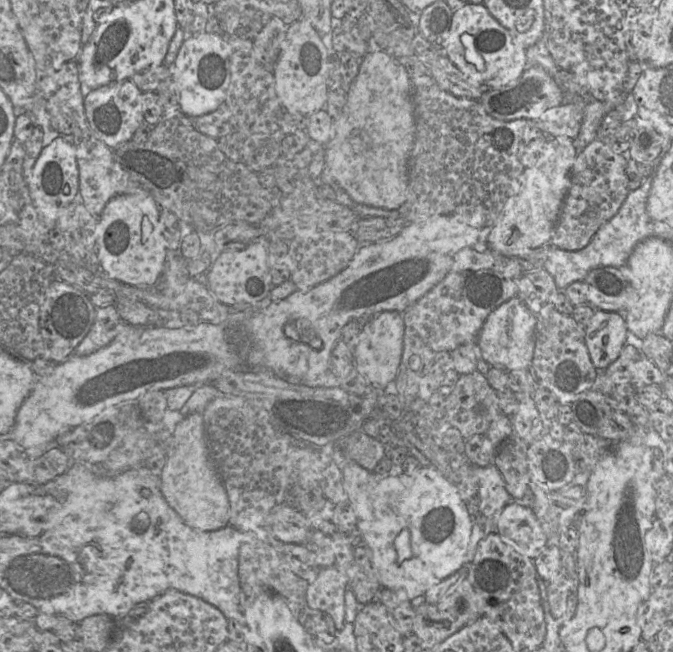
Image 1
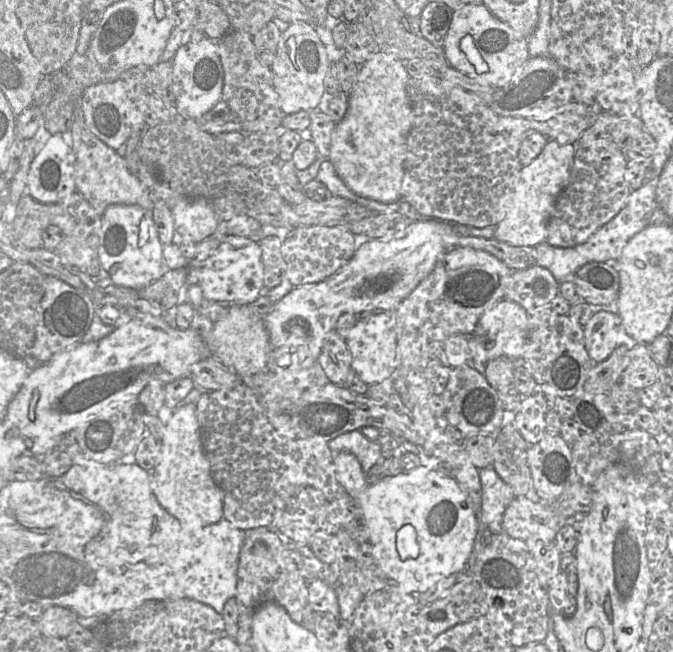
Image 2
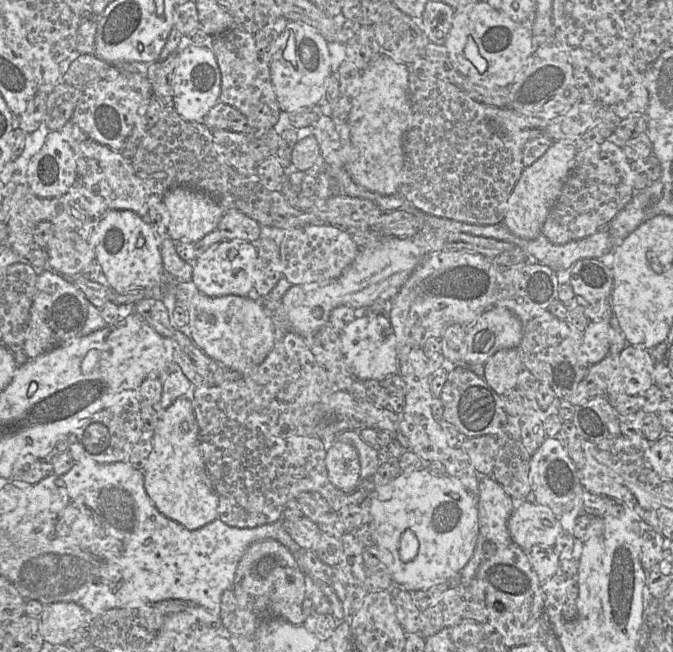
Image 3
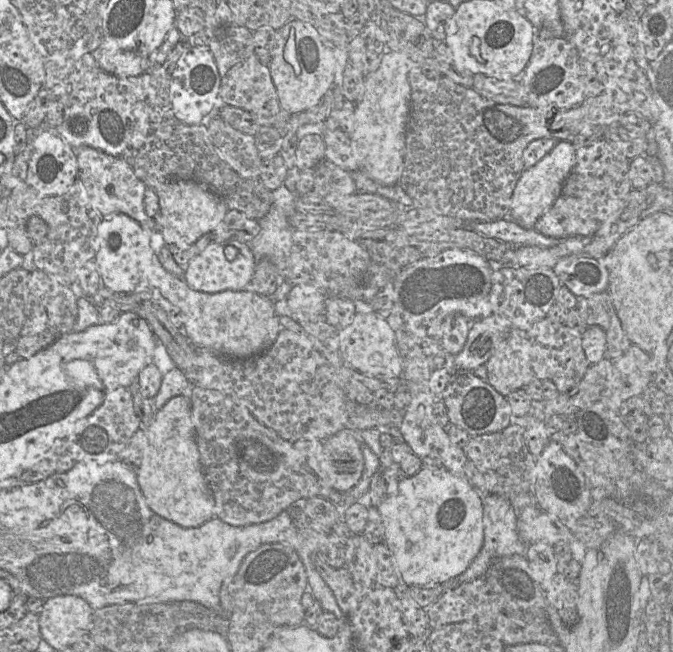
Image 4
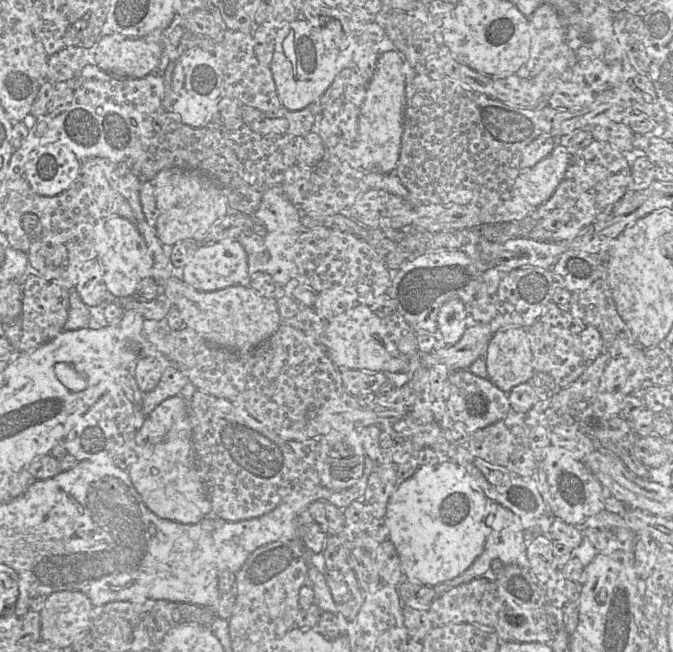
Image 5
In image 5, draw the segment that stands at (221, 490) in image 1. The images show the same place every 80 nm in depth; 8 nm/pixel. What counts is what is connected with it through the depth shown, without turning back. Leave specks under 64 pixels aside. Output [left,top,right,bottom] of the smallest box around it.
[128,395,212,524]

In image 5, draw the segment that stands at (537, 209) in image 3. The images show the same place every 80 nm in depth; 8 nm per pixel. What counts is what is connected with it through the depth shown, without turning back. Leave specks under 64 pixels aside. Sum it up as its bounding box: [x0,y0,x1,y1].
[514,139,571,208]

